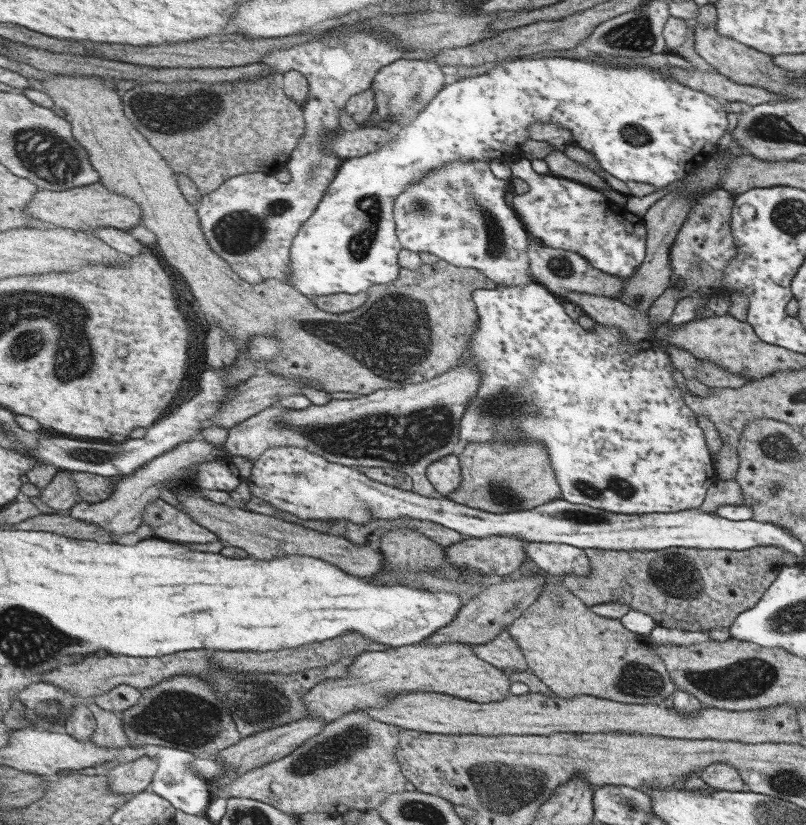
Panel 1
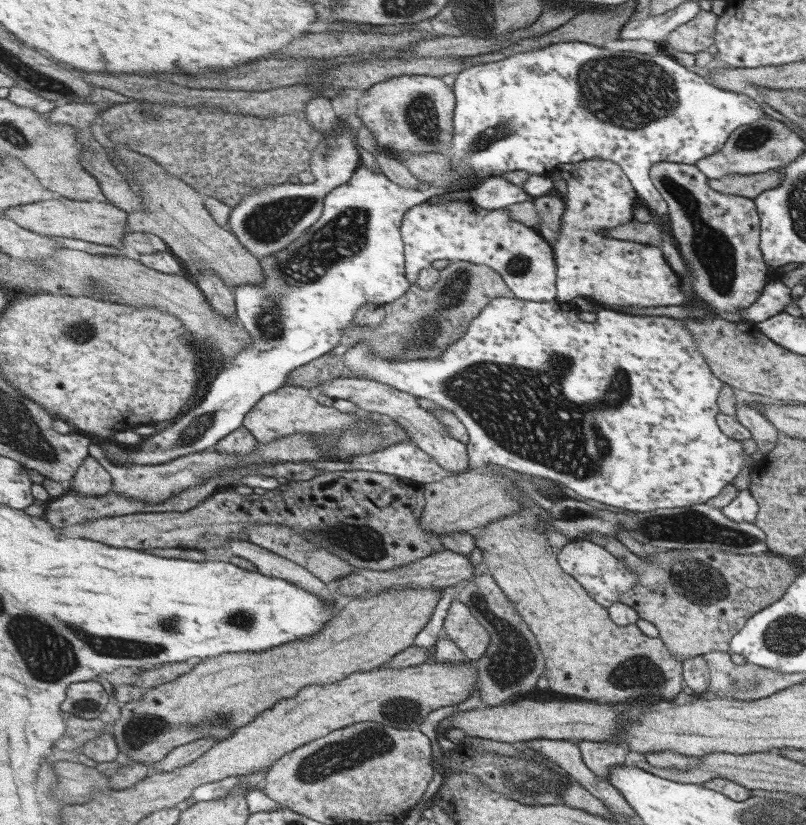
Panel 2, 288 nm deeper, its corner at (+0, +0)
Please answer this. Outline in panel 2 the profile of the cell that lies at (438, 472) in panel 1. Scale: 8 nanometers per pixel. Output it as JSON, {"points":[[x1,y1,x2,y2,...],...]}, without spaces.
{"points":[[337,376,333,380,321,382,321,384,313,384,313,388,317,392,321,392,323,396,329,396,331,400,335,398,343,398,353,402,359,412,375,412,375,414,383,414,391,420,395,420,405,432,407,438,411,438,411,442,423,450,427,456,431,456,437,466,441,466,443,470,451,472,451,474,461,474,463,470,469,468,469,456,467,456,467,448,463,442,451,438,445,428,439,424,439,420,435,420,435,416,431,416,427,410,419,408,415,404,415,398,411,394,405,394,393,386,387,384,379,384,375,380,367,380,367,378,351,378,351,376]]}

